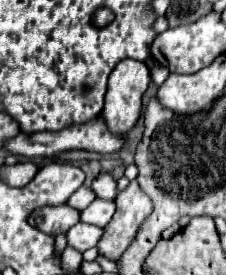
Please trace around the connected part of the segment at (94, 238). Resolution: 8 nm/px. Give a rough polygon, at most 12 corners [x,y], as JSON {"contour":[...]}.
{"contour":[[78,222],[66,232],[78,252],[96,246],[102,228]]}

